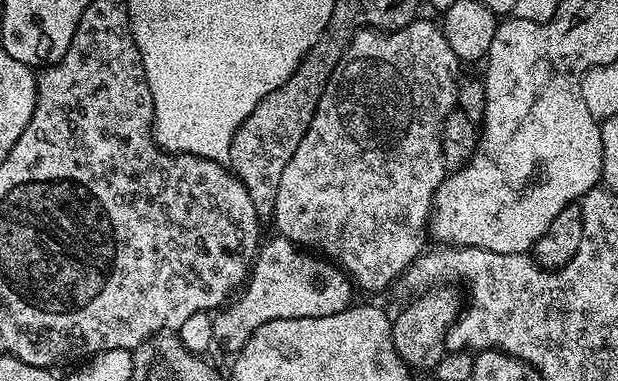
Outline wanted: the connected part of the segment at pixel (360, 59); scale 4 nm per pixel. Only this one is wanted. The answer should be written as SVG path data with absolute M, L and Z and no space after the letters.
M417 19L410 22L406 27L401 29L393 29L391 31L381 31L378 29L359 29L352 37L351 43L348 45L348 49L342 55L342 59L338 63L338 67L334 71L334 75L330 75L330 79L326 83L326 91L322 95L322 99L318 103L316 108L316 114L314 119L310 119L310 127L306 131L306 135L302 135L302 143L298 143L298 147L294 151L294 155L290 155L290 163L286 163L286 171L282 171L282 180L278 183L278 195L276 196L276 203L272 209L271 214L276 217L276 229L275 232L281 237L290 239L296 245L299 245L301 249L305 251L311 251L337 265L352 278L353 282L357 286L360 285L368 293L380 293L396 276L403 274L407 270L408 266L425 252L426 244L424 245L424 237L426 241L426 230L429 220L432 215L432 200L434 195L438 191L438 187L444 182L446 176L446 170L444 167L444 156L442 155L442 127L446 123L446 119L457 108L456 101L456 88L458 86L458 74L456 72L462 69L462 62L454 55L454 51L450 51L450 43L446 43L446 35L443 28L439 24L436 25L432 21L423 21L423 19Z

